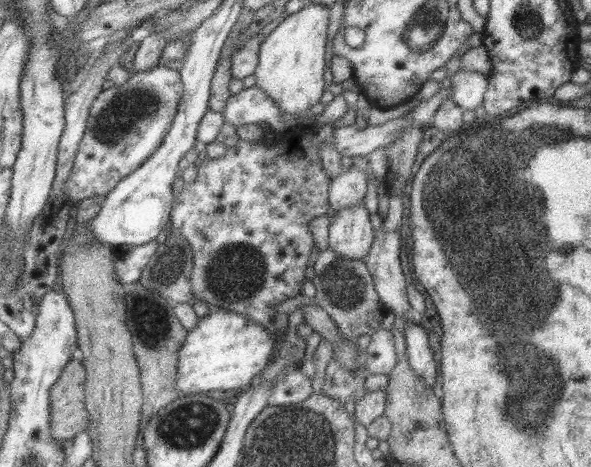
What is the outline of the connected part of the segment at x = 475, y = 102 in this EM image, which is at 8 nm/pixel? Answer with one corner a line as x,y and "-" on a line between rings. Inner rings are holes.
459,69
447,82
452,87
452,100
464,111
475,111
484,103
488,79
485,73

